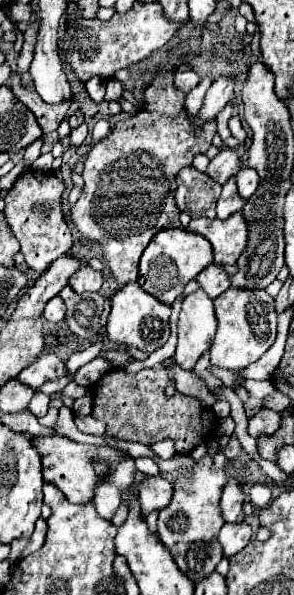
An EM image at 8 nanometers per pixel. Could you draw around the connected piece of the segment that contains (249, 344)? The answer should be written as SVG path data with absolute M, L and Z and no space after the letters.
M230 287L224 295L220 295L214 301L214 307L216 307L216 317L218 317L218 331L216 331L216 337L214 337L212 347L210 347L210 363L220 367L220 369L232 371L236 375L232 389L236 389L236 387L242 387L246 381L246 377L240 373L248 365L258 361L272 347L272 343L276 339L276 317L278 315L274 311L274 299L266 291L246 291L246 289L232 289Z

